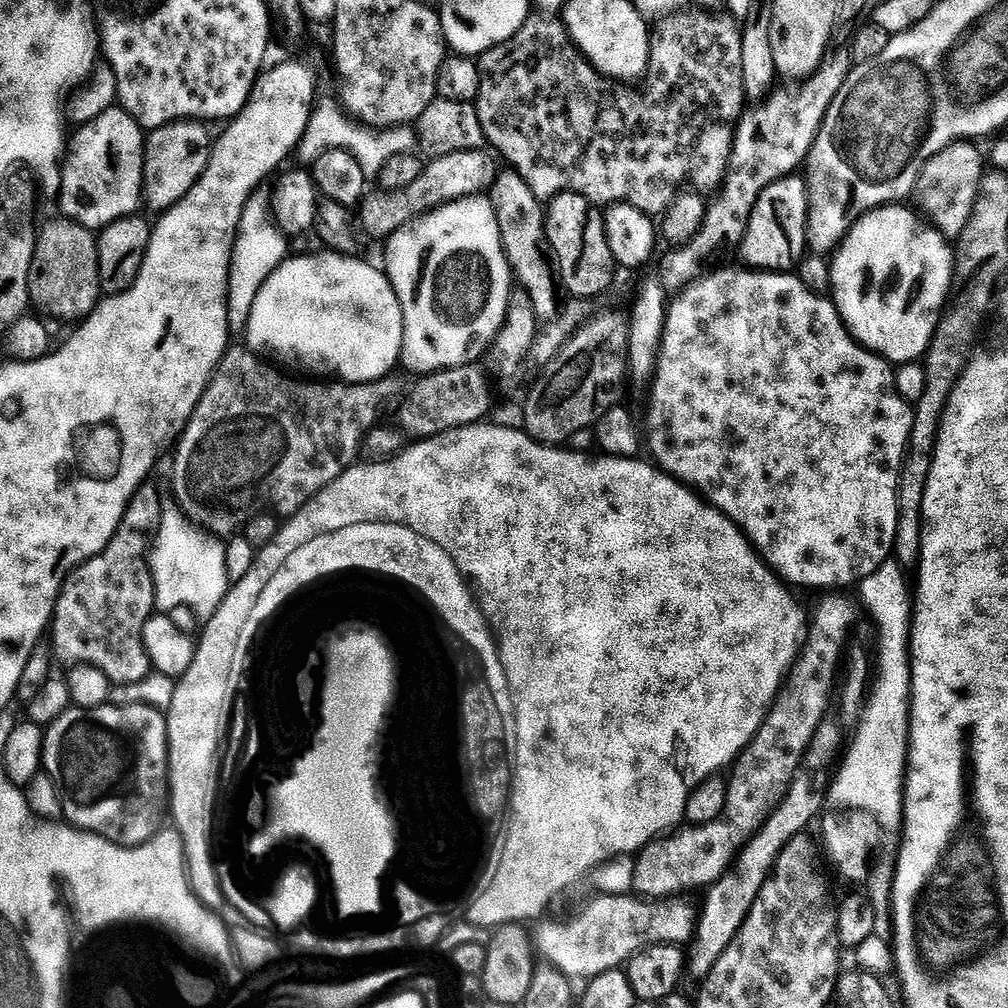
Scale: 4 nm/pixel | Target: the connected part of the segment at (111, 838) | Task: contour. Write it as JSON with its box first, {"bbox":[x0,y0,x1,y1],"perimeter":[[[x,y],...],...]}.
{"bbox":[42,702,170,848],"perimeter":[[[111,702],[97,708],[69,706],[47,725],[42,768],[60,791],[62,816],[67,823],[81,832],[92,832],[111,844],[130,848],[155,840],[170,816],[168,721],[163,711],[148,704],[138,708],[128,704],[128,712],[116,712],[119,706]]]}

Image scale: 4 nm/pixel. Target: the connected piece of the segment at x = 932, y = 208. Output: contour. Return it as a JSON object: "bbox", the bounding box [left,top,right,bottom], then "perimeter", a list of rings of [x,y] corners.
{"bbox":[914,140,986,242],"perimeter":[[[958,140],[933,154],[918,174],[914,193],[915,207],[922,213],[923,219],[949,242],[960,239],[962,230],[966,230],[966,222],[970,222],[974,214],[980,180],[986,171],[984,162],[985,157],[975,143]]]}

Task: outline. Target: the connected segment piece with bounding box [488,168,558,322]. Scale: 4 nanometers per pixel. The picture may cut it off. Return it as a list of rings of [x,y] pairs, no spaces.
[[[505,168],[496,178],[491,179],[488,188],[488,199],[491,205],[494,206],[495,217],[498,218],[499,234],[503,240],[504,252],[507,254],[508,263],[512,267],[513,275],[516,277],[517,283],[525,289],[530,296],[535,316],[537,316],[540,322],[549,322],[556,316],[554,311],[554,302],[556,300],[556,288],[558,292],[558,286],[556,283],[555,275],[550,275],[552,271],[551,263],[544,258],[544,246],[545,243],[545,209],[543,203],[534,198],[533,191],[530,190],[525,184],[525,180],[515,172],[515,169]]]

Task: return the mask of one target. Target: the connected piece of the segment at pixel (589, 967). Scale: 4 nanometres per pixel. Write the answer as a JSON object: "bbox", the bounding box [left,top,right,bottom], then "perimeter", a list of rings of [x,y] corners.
{"bbox":[547,894,698,980],"perimeter":[[[602,894],[569,925],[552,930],[552,946],[547,961],[571,980],[590,980],[623,967],[628,960],[650,945],[685,945],[695,937],[698,912],[685,897],[646,899],[630,894]]]}

